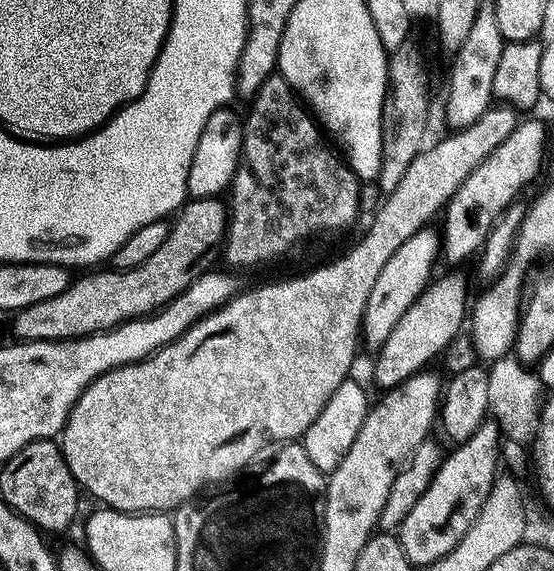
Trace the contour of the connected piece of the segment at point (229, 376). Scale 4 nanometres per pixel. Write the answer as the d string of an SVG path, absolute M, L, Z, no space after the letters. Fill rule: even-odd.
M495 104L491 106L488 113L484 116L480 116L480 120L476 124L470 126L466 130L451 133L451 138L446 138L443 140L443 142L436 143L432 148L430 146L429 148L423 149L422 153L416 156L416 158L412 161L412 166L408 168L408 172L405 173L404 180L400 181L400 186L396 188L394 193L390 194L385 199L387 202L379 208L378 215L375 216L374 223L371 224L370 231L367 232L366 236L362 240L362 243L348 251L347 254L343 256L343 258L338 259L336 262L330 263L328 266L322 266L319 268L319 270L312 271L311 274L304 274L300 278L290 278L287 280L287 282L270 282L267 284L267 286L260 287L259 290L250 290L247 292L247 294L246 291L239 293L238 297L233 298L233 300L230 301L227 306L222 306L218 311L216 311L215 314L210 314L204 320L197 322L197 324L194 325L194 327L191 328L191 330L189 330L183 338L176 340L168 348L164 348L158 354L154 354L148 360L137 362L131 366L125 366L124 368L113 370L104 376L100 376L100 380L96 380L84 392L84 396L80 396L80 400L76 404L76 408L72 412L72 416L68 420L68 424L66 425L65 430L63 430L60 435L60 445L62 451L64 452L64 456L68 460L68 468L72 468L72 476L78 481L79 487L81 487L81 489L85 491L87 495L90 493L91 496L94 497L96 501L98 501L98 504L101 504L103 507L112 510L119 510L121 514L152 514L155 512L174 512L177 511L178 507L186 505L188 502L195 501L195 499L201 495L198 494L201 492L201 490L206 490L209 488L209 486L218 486L221 484L221 482L226 482L229 480L229 478L236 477L237 474L245 468L245 466L252 465L258 457L261 459L263 455L267 453L270 447L278 443L297 443L299 440L305 439L308 428L312 428L312 424L316 424L316 420L320 420L320 412L324 412L324 408L328 408L328 400L332 400L332 396L336 396L338 394L339 388L341 388L342 385L348 381L351 375L353 375L350 373L353 372L354 361L356 361L358 358L358 346L360 350L360 339L362 338L362 318L364 315L366 315L366 309L368 308L368 296L372 296L372 288L376 288L376 280L380 280L380 272L384 272L384 264L388 264L388 260L392 260L392 256L396 256L396 252L400 252L400 248L404 244L408 244L408 240L412 240L412 236L416 236L420 231L427 229L427 227L431 225L430 221L432 221L433 218L437 216L437 214L439 217L439 215L445 211L446 207L449 206L450 201L456 196L456 192L460 192L460 188L464 184L464 180L468 180L468 176L472 176L472 172L476 172L476 168L480 168L480 164L484 164L484 160L488 160L488 156L492 156L492 152L496 152L496 148L500 148L500 144L504 144L504 140L508 140L508 136L512 136L512 132L516 132L519 121L519 111L511 108L509 105Z

